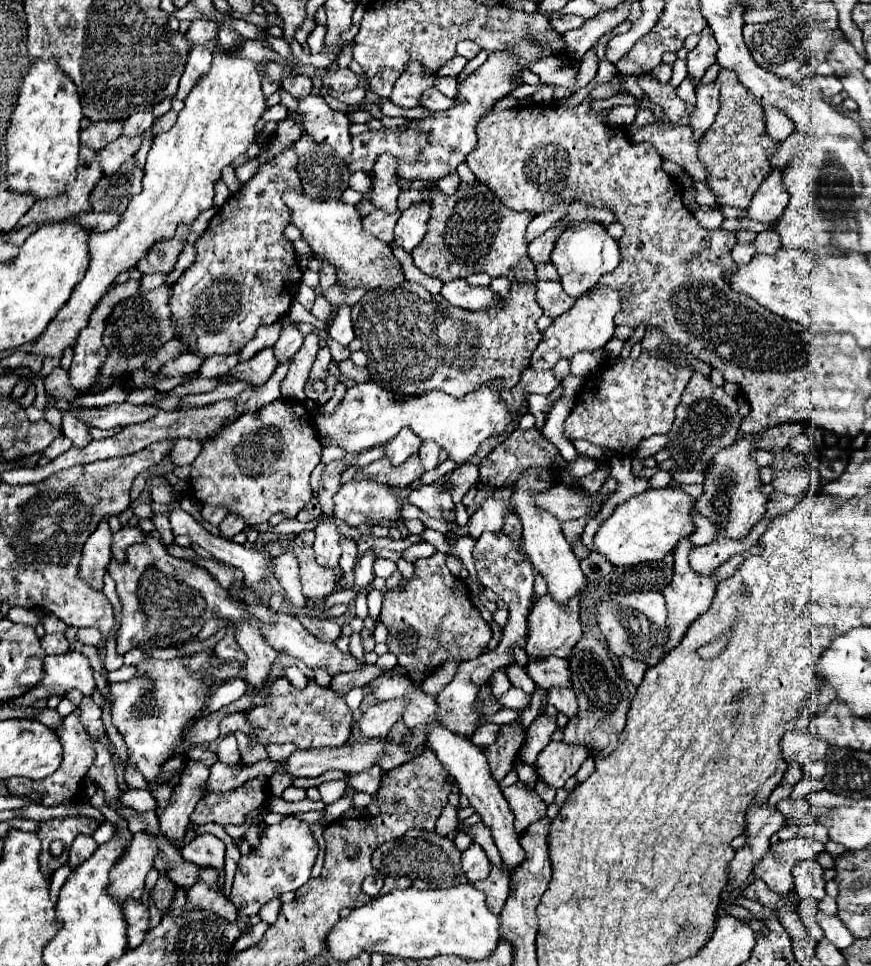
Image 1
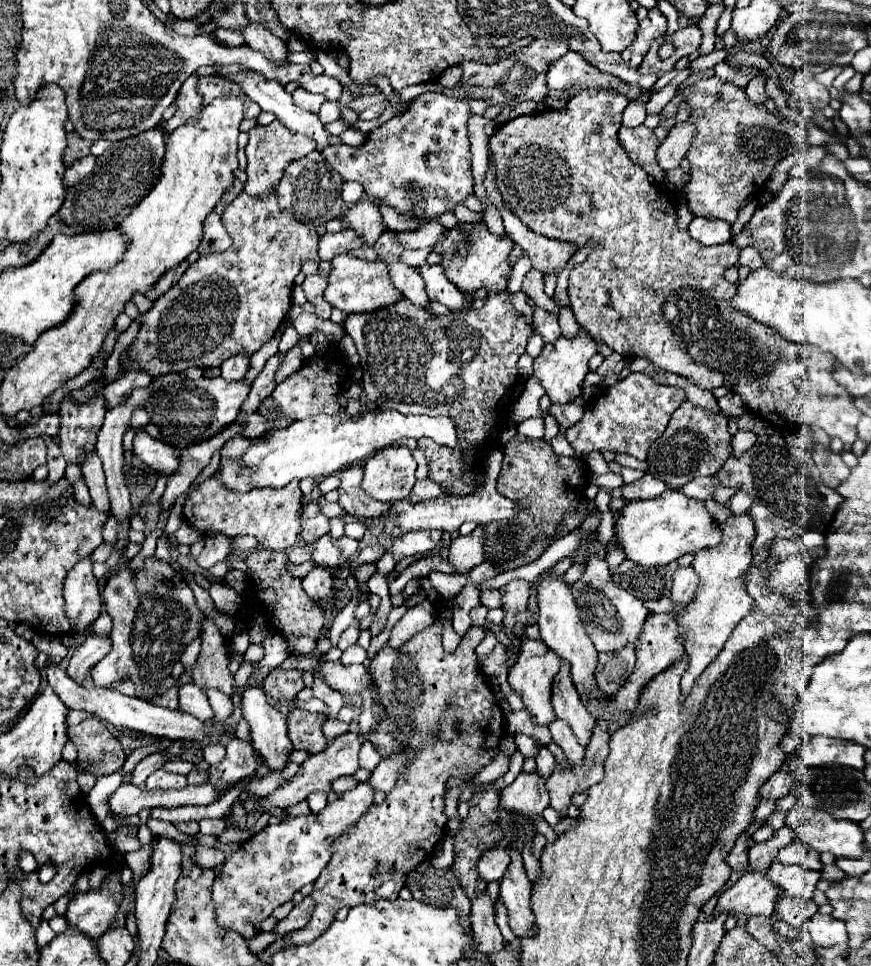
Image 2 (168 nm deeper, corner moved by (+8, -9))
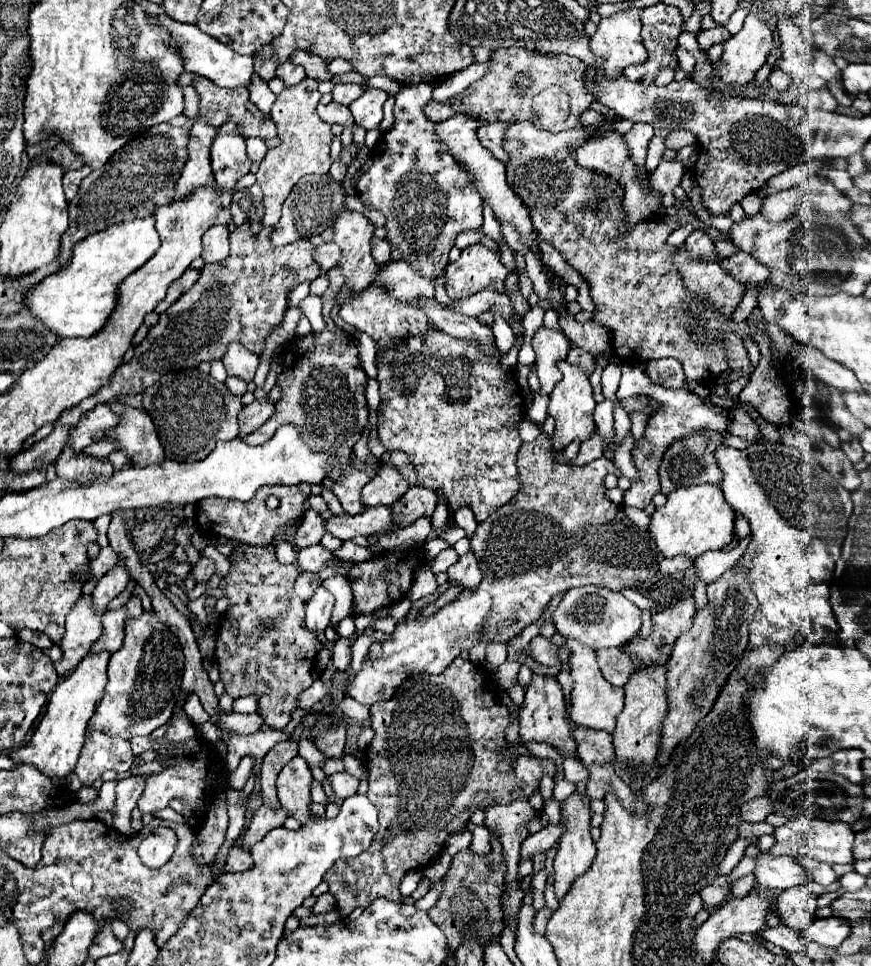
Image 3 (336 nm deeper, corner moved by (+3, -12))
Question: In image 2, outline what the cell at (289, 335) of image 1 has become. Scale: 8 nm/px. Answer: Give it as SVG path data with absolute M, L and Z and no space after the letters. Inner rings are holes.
M276 353L274 357L270 357L270 359L266 361L264 369L262 369L260 375L256 377L256 381L254 381L254 385L252 385L252 389L250 389L250 395L248 395L248 399L242 403L242 409L240 409L240 411L252 415L252 413L258 411L258 407L262 405L262 401L272 395L272 391L274 391L274 387L276 387L274 373L278 371L280 361L282 361L282 353Z

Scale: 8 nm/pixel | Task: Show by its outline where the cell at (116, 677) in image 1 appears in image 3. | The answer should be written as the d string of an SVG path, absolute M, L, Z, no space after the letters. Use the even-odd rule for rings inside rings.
M223 714L221 716L221 726L227 730L233 730L237 734L253 734L259 730L259 726L263 724L263 718L259 714Z

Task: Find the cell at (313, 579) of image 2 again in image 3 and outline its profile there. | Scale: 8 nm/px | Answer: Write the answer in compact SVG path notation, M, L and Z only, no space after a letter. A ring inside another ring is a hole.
M319 586L305 604L305 614L307 614L305 626L309 626L309 630L313 630L317 634L323 632L329 626L333 604L335 604L333 594L325 586Z

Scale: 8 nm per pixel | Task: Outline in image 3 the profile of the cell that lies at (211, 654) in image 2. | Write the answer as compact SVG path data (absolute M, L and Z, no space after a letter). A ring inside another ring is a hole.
M243 546L243 554L239 558L231 558L231 570L221 582L229 600L229 608L225 618L221 618L215 640L215 660L219 664L221 682L225 684L225 692L231 698L257 694L257 712L263 716L267 726L277 730L287 726L291 712L297 710L299 694L311 686L311 668L317 652L317 636L305 626L303 600L293 590L297 574L297 566L281 566L277 562L273 546Z

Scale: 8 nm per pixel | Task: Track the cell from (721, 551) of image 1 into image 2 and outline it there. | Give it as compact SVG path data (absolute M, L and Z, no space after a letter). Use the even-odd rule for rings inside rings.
M678 567L676 575L674 575L674 587L672 587L672 595L670 599L676 603L678 611L684 609L696 595L696 587L698 587L698 575L692 567Z

